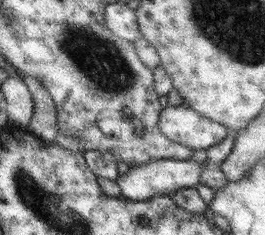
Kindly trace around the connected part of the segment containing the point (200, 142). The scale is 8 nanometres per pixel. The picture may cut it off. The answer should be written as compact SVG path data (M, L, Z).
M186 102L180 106L166 106L160 113L158 128L171 142L196 151L206 151L230 134L228 128L198 114Z

